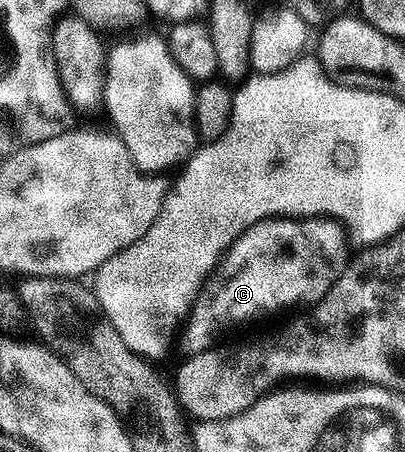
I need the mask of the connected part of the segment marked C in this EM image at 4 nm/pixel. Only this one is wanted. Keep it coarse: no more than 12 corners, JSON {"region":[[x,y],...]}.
{"region":[[269,219],[227,249],[183,352],[317,305],[345,264],[332,219]]}

